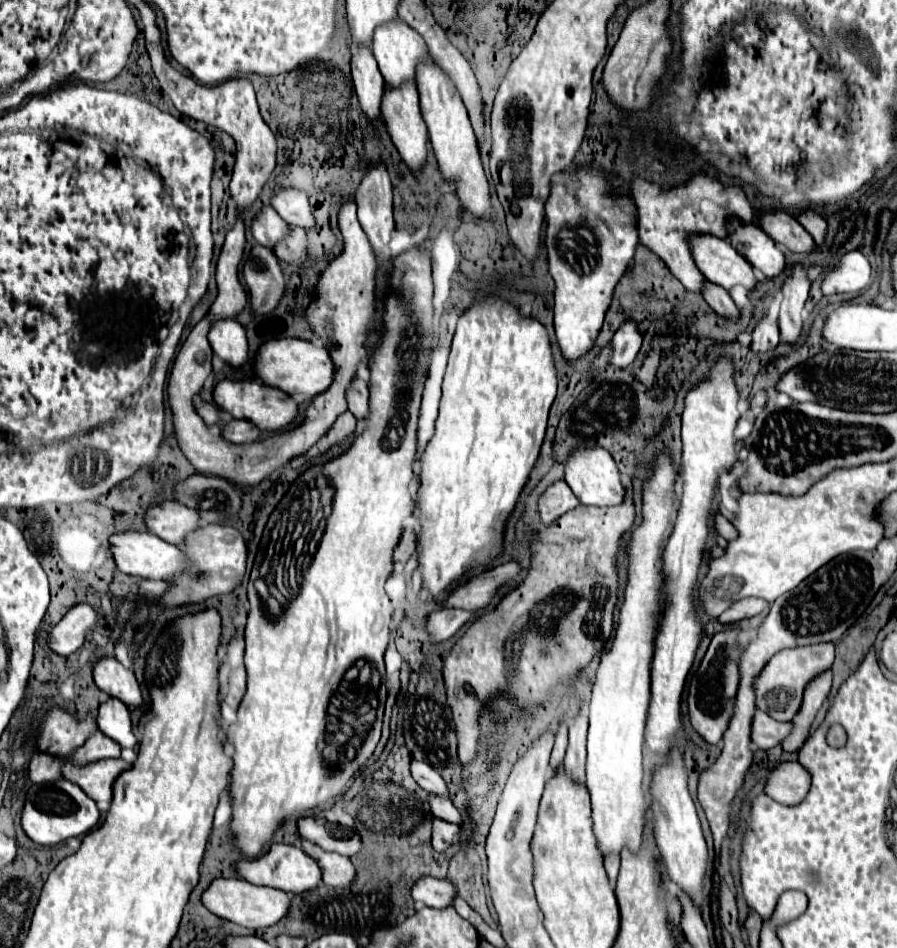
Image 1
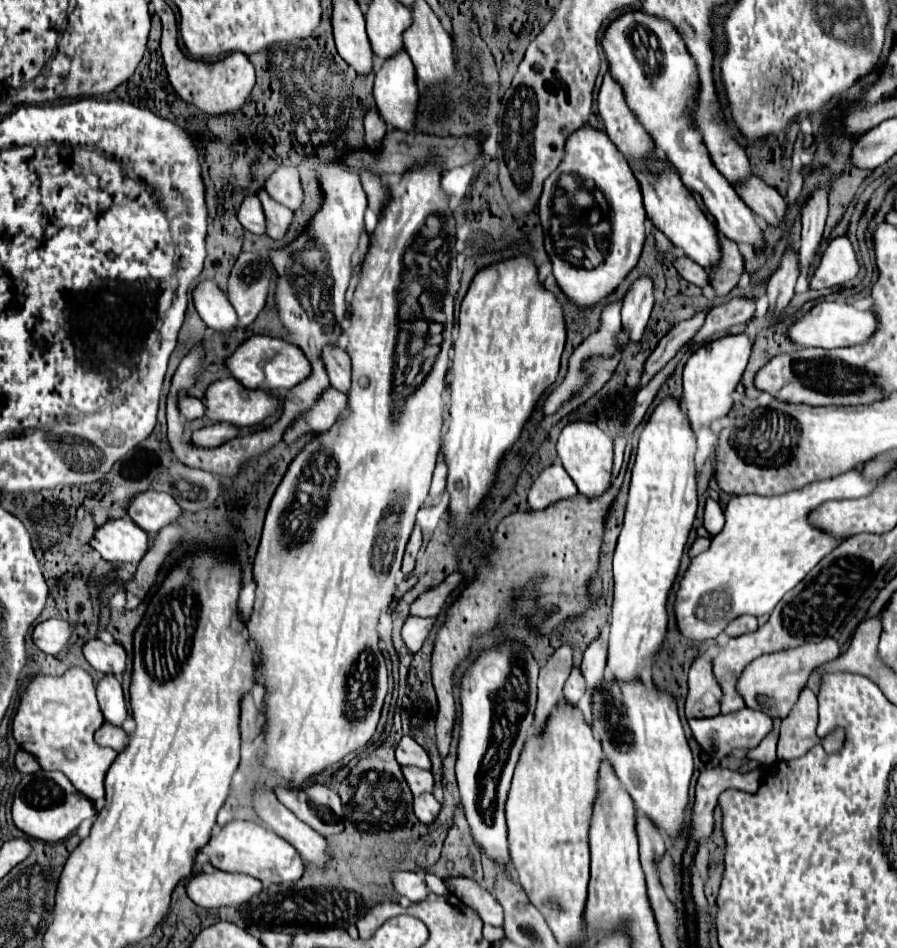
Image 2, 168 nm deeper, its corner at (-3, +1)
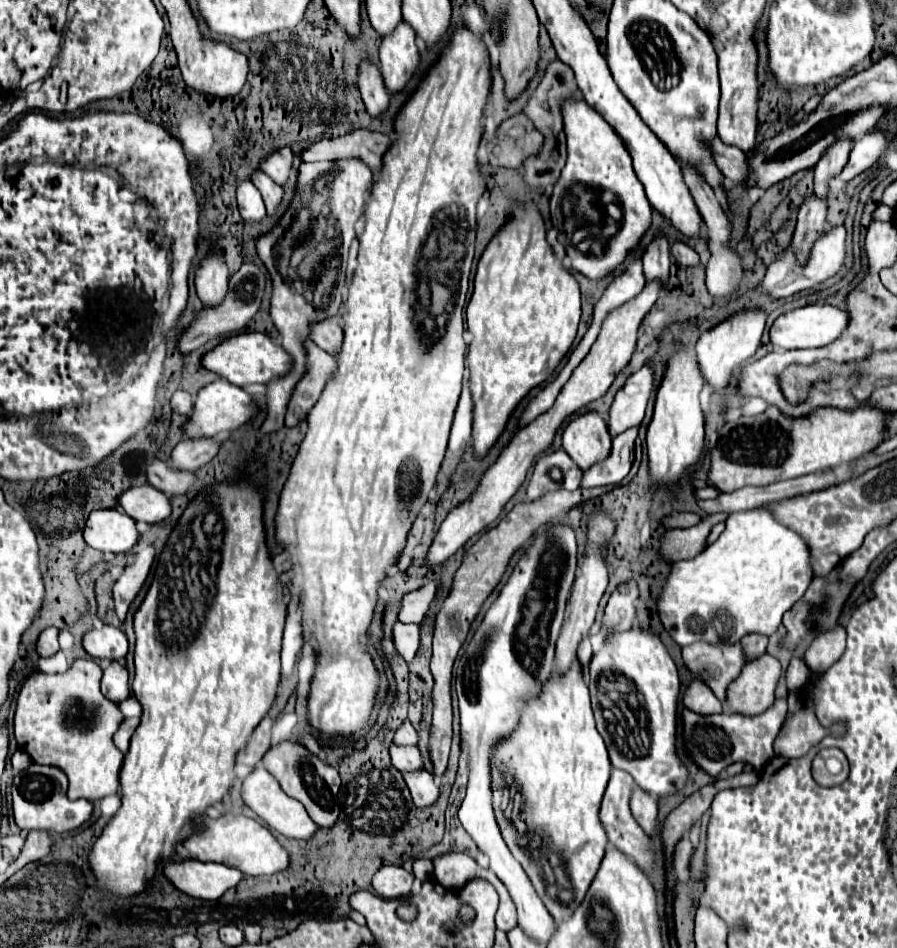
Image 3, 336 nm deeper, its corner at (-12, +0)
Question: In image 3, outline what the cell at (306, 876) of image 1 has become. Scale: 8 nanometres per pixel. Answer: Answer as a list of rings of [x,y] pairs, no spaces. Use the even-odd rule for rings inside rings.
[[[219,817],[219,819],[203,819],[205,831],[201,835],[191,835],[183,845],[195,855],[199,861],[213,861],[227,867],[235,867],[245,875],[275,875],[285,871],[291,865],[287,849],[271,835],[269,829],[259,825],[249,817]]]

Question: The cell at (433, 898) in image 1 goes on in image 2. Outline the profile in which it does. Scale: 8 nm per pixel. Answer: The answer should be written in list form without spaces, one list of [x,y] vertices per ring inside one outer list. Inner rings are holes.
[[[392,872],[392,886],[410,902],[420,902],[422,898],[426,898],[426,894],[430,894],[420,872]]]

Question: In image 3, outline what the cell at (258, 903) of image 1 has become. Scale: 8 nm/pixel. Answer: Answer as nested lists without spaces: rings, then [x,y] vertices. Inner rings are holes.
[[[171,861],[165,865],[165,875],[167,875],[167,879],[171,879],[171,883],[179,891],[183,891],[191,897],[197,897],[197,899],[205,899],[205,901],[221,899],[225,891],[237,887],[239,881],[245,877],[243,873],[239,873],[233,867],[219,865],[219,863],[203,863],[203,861]]]

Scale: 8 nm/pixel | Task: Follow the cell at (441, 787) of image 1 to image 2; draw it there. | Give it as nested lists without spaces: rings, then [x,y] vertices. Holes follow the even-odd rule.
[[[402,736],[402,740],[398,742],[396,746],[396,760],[404,766],[404,764],[410,764],[410,766],[418,766],[418,768],[428,768],[430,770],[430,760],[428,760],[428,754],[426,750],[416,744],[410,736]]]

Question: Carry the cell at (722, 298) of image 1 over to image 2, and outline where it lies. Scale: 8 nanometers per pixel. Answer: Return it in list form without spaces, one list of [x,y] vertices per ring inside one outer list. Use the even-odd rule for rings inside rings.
[[[682,254],[682,256],[676,256],[676,258],[672,260],[672,264],[674,264],[674,268],[678,270],[678,274],[680,274],[684,280],[688,280],[688,282],[692,282],[692,284],[704,288],[704,290],[710,290],[708,272],[706,272],[700,264],[696,264],[694,260],[690,260],[690,258],[684,256],[684,254]]]

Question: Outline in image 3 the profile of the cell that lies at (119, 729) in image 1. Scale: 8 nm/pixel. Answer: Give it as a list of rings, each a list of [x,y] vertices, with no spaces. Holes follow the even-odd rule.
[[[117,661],[109,663],[103,671],[103,679],[101,679],[101,691],[107,699],[111,699],[113,703],[121,703],[125,701],[131,691],[129,691],[129,675],[127,669],[121,667]]]

